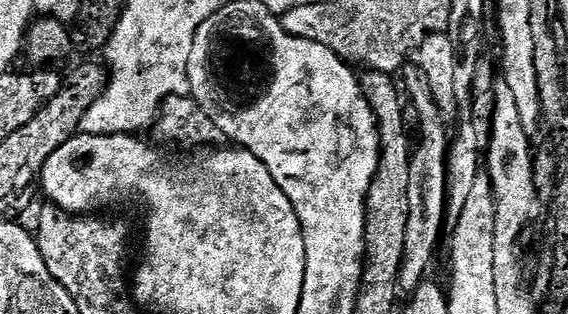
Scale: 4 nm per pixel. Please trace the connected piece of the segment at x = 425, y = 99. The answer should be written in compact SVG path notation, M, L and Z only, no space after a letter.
M413 70L408 76L408 92L416 103L416 112L421 116L420 128L424 131L424 140L428 148L417 147L410 162L410 188L408 194L408 217L406 218L406 246L400 267L400 286L405 293L416 291L419 284L425 283L428 267L432 264L432 255L436 252L436 243L440 240L440 227L445 227L445 200L447 198L447 166L445 157L449 137L446 129L440 125L442 115L436 100L431 94L427 78L419 70Z

